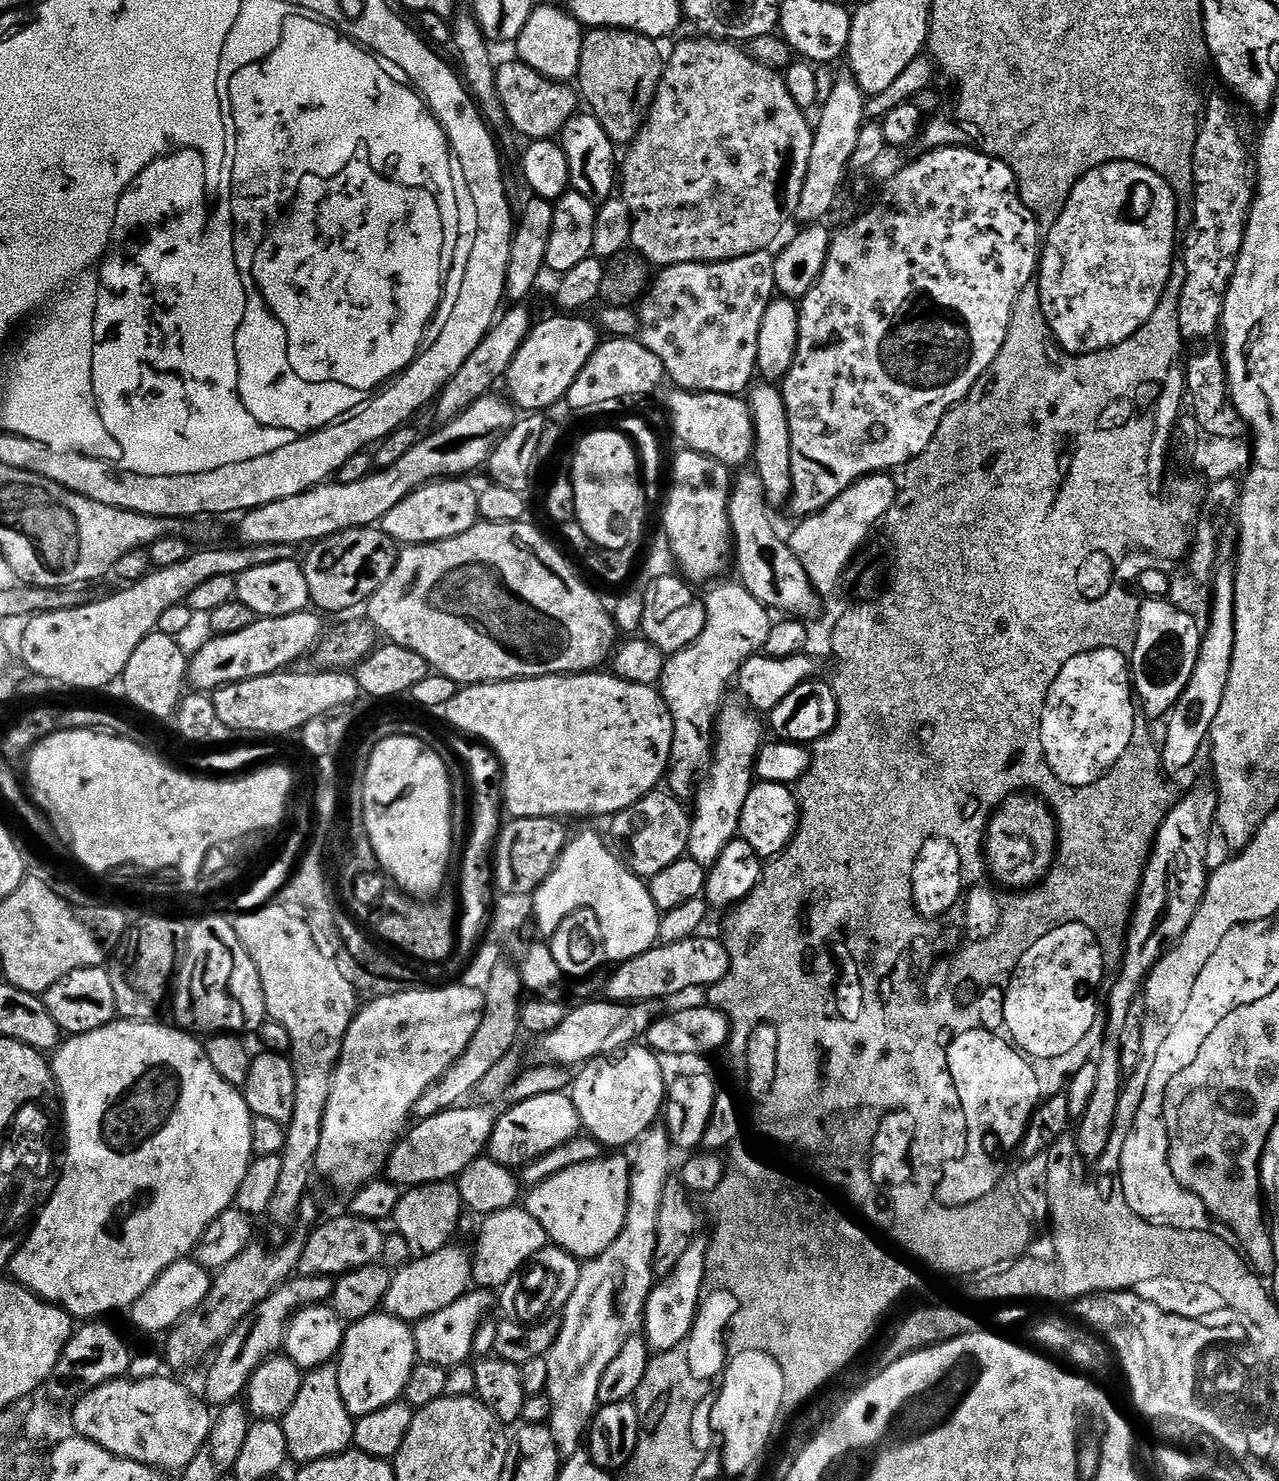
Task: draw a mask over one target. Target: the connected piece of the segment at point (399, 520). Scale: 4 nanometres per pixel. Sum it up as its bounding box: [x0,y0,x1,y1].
[382,478,480,546]

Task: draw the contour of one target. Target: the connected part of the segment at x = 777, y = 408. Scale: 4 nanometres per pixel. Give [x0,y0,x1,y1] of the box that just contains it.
[746,382,792,510]

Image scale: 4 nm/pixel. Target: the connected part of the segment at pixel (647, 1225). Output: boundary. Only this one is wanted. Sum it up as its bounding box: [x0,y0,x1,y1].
[546,1126,674,1458]

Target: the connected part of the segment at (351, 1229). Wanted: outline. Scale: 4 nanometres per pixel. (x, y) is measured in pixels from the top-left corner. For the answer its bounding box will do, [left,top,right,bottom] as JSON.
[298,1214,385,1278]

